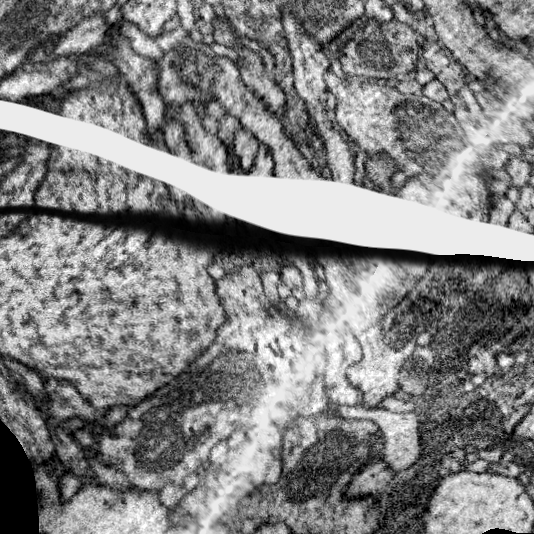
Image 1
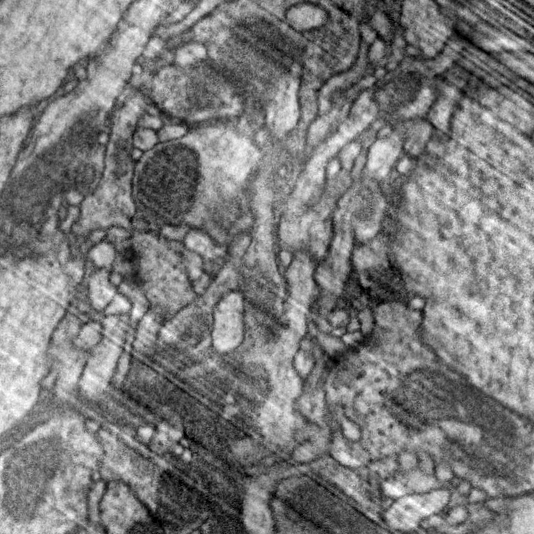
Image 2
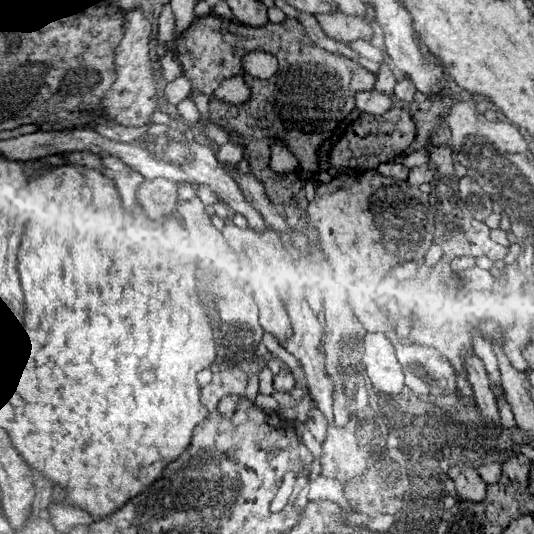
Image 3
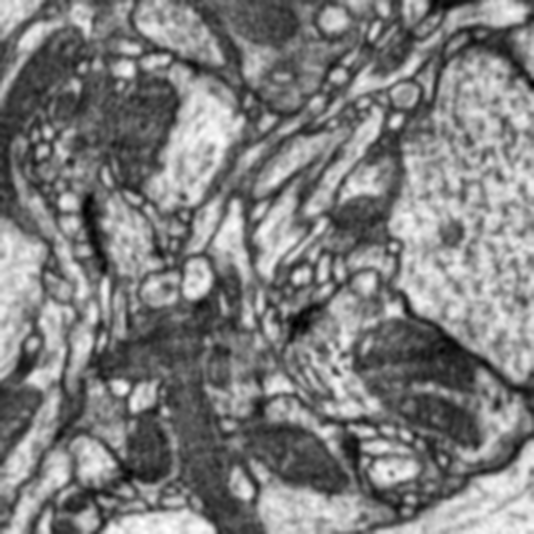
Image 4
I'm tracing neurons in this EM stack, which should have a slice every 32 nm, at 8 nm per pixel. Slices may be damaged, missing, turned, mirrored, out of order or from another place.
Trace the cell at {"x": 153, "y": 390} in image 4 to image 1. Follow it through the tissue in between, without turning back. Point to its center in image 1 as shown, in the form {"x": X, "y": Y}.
{"x": 480, "y": 360}

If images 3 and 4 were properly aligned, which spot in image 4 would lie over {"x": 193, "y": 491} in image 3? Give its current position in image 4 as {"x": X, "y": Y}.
{"x": 408, "y": 360}

